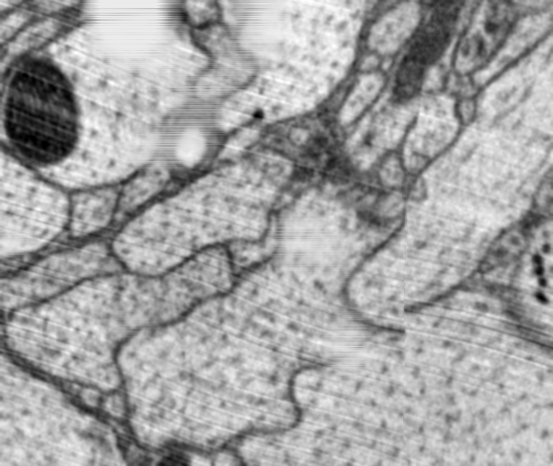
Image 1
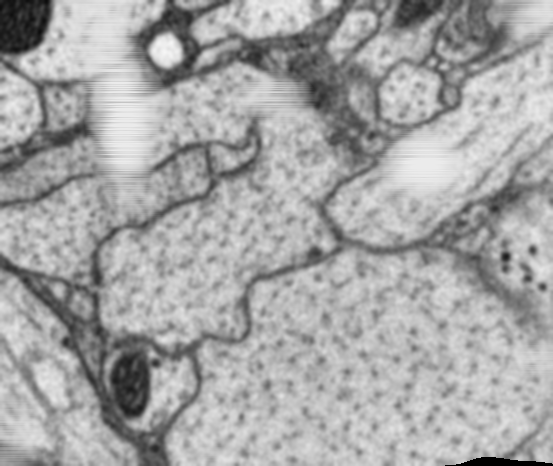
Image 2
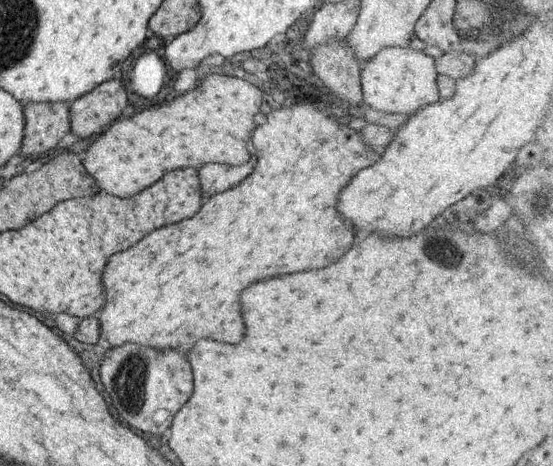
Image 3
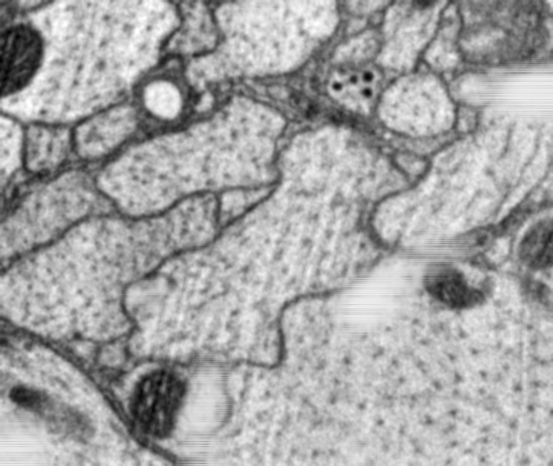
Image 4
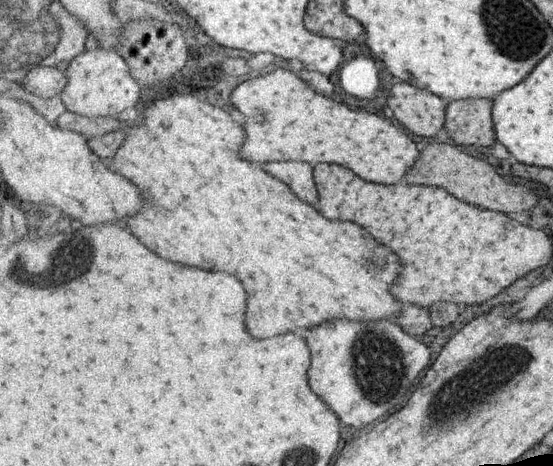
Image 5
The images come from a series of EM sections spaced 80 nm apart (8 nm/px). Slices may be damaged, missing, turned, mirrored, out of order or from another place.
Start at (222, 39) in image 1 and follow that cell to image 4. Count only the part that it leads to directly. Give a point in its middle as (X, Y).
(198, 32)

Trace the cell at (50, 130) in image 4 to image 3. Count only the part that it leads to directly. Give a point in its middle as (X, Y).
(45, 124)

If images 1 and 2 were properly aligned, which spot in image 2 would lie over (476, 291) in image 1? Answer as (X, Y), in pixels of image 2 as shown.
(433, 256)

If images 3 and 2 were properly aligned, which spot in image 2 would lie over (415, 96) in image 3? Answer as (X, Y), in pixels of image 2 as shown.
(426, 106)

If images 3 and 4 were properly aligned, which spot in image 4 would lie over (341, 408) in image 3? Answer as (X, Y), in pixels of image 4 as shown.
(357, 429)

